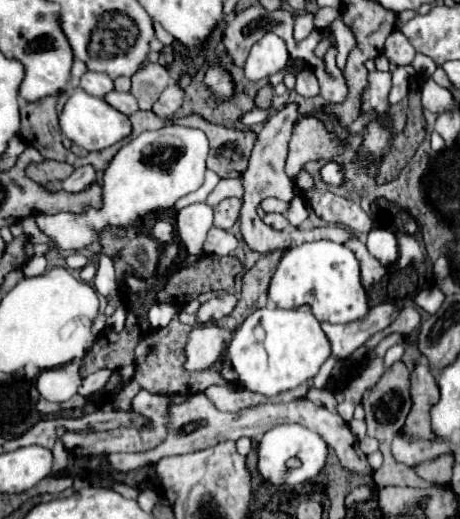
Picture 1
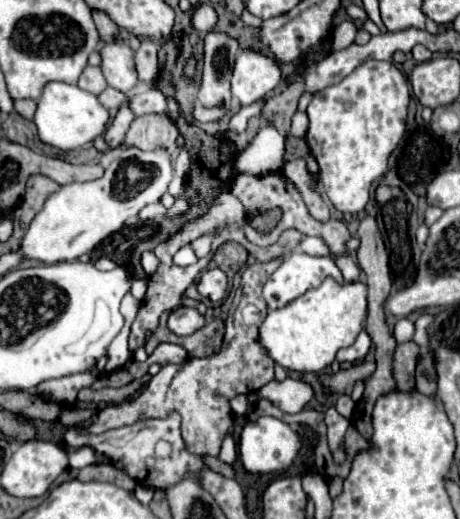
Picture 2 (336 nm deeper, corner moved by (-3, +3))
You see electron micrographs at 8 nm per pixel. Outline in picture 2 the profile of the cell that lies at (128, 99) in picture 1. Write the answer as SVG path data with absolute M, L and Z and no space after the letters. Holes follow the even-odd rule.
M148 88L140 94L132 94L128 100L130 110L134 112L134 116L144 116L144 114L152 114L152 112L166 112L166 96L158 90L158 88Z

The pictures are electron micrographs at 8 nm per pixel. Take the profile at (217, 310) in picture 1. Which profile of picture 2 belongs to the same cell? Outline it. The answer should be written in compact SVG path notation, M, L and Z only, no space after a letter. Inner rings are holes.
M180 308L170 314L168 328L180 336L190 336L206 324L206 318L196 308Z

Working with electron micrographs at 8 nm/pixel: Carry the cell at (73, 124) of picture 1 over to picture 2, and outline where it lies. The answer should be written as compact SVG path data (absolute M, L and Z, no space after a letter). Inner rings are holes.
M52 82L52 84L44 86L44 92L38 98L34 122L38 126L38 136L42 142L56 146L60 150L74 150L74 148L80 148L80 146L92 142L96 136L104 134L106 126L110 122L110 114L100 104L96 94L86 92L72 84Z

